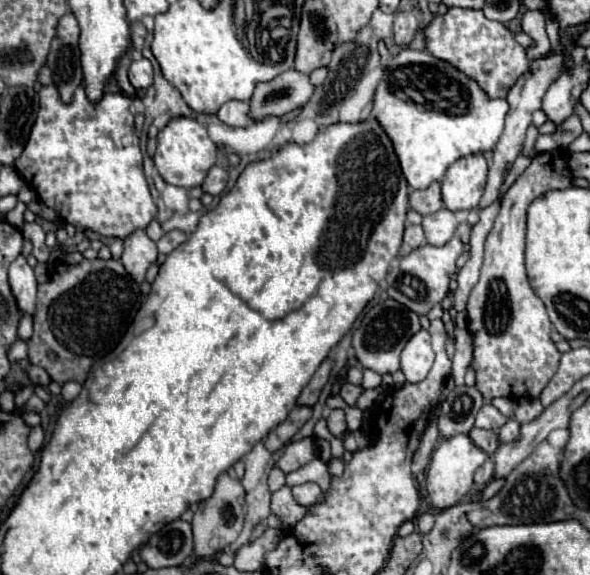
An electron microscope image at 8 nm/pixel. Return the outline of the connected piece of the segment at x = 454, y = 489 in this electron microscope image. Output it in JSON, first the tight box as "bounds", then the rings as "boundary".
{"bounds":[427,435,487,509],"boundary":[[[455,435],[449,439],[441,439],[431,455],[431,463],[427,469],[427,493],[431,503],[437,509],[447,509],[467,497],[473,487],[475,471],[487,461],[487,453],[481,451],[469,435]]]}

